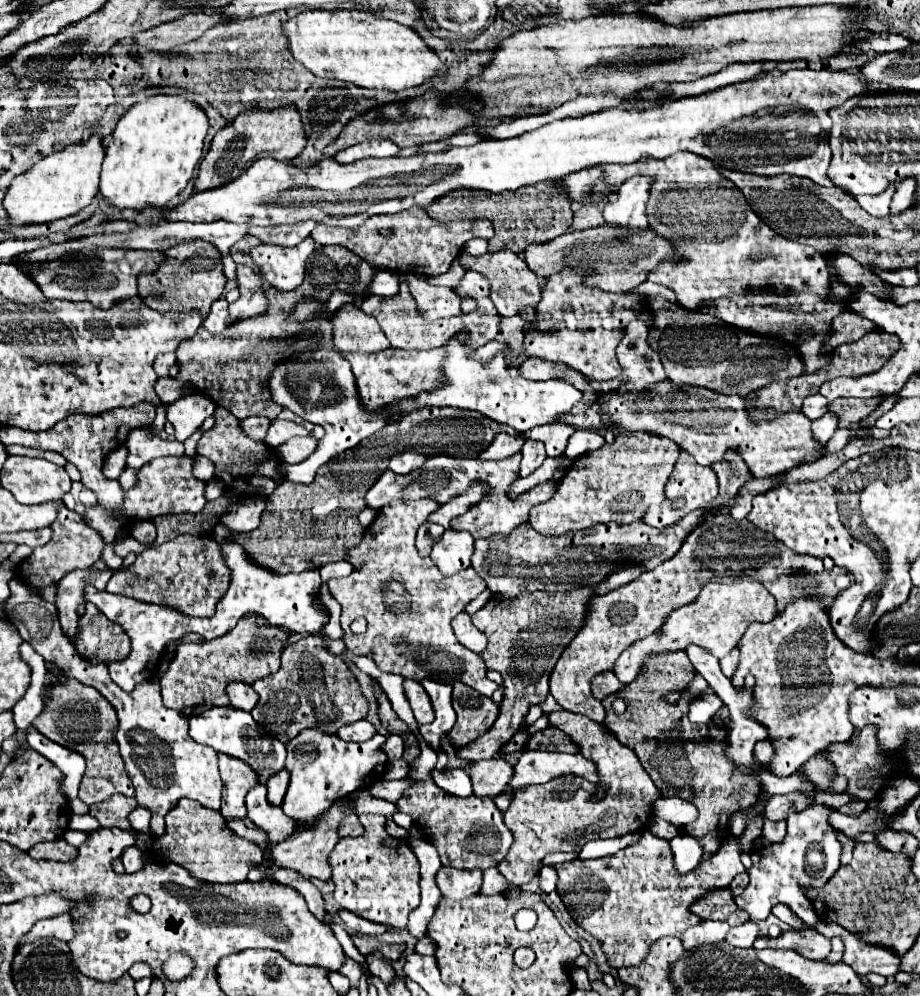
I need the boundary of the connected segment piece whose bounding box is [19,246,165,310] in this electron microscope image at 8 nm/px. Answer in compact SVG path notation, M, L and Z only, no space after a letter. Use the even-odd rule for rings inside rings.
M83 248L77 252L67 252L61 258L47 260L47 262L33 262L25 264L23 260L19 266L29 274L29 278L41 288L47 298L65 298L65 300L87 300L99 306L101 310L109 310L113 304L137 296L137 276L139 274L153 274L165 262L165 254L161 252L147 252L147 250L121 250L121 248Z

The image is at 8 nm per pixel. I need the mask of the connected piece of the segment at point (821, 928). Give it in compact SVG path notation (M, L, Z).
M817 922L817 932L821 932L827 938L841 938L845 944L843 962L849 964L857 974L869 974L877 972L881 976L895 976L899 970L899 960L889 954L889 950L881 950L881 946L869 946L859 936L849 934L847 930L841 930L841 926L833 926L833 922Z

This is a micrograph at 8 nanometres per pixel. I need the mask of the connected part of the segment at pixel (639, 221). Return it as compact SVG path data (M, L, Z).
M629 178L621 184L613 202L603 208L607 224L619 224L627 228L647 226L645 206L649 200L649 188L653 178Z

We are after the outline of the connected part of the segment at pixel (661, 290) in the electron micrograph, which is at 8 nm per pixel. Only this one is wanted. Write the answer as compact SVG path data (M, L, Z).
M648 280L643 282L643 284L640 284L637 288L629 290L624 294L626 296L634 295L640 297L654 297L660 295L672 303L677 303L676 295L674 292L660 284L656 284Z

